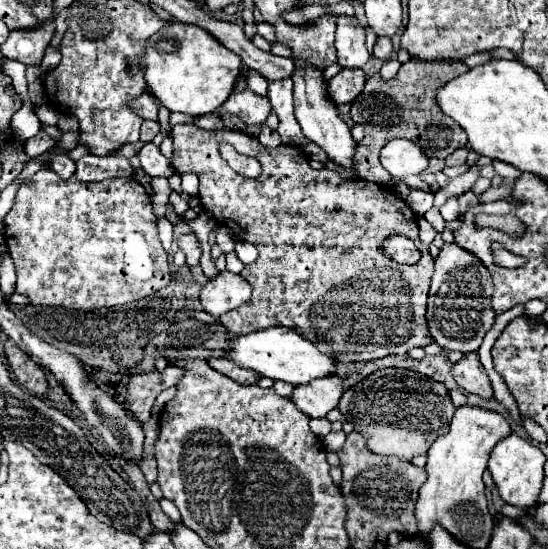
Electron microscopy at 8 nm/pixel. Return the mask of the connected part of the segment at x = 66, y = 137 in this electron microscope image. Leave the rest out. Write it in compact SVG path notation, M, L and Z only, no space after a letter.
M62 132L57 145L65 150L71 150L78 146L78 132Z

